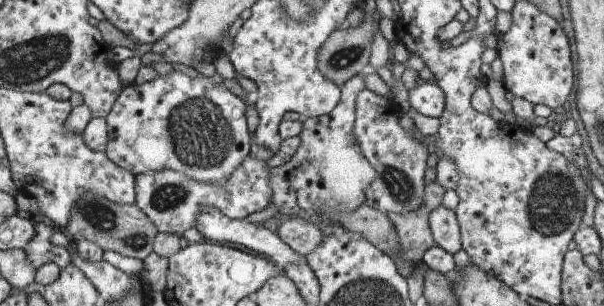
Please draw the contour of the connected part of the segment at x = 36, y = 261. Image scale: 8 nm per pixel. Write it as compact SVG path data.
M33 222L35 231L34 237L27 242L23 251L26 252L27 259L31 265L38 270L46 263L56 263L60 269L71 263L72 255L67 247L57 246L49 242L49 237L53 234L51 227L44 222Z

